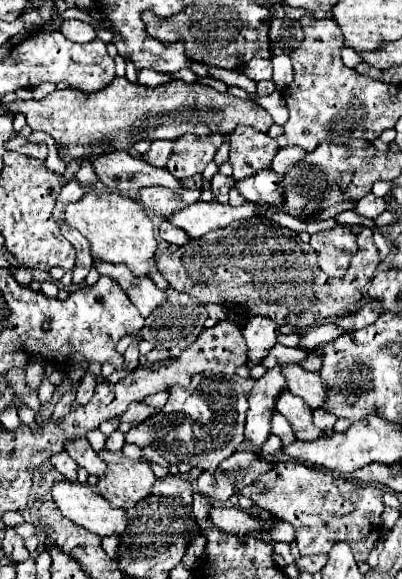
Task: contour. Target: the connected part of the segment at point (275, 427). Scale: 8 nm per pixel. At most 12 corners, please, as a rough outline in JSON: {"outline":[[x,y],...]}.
{"outline":[[279,412],[271,414],[271,432],[283,444],[295,440],[295,434]]}

